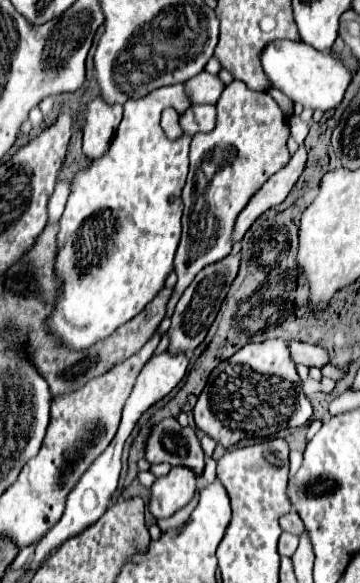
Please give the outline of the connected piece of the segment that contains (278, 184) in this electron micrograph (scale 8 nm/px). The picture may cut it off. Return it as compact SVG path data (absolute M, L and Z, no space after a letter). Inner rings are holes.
M299 147L295 151L295 155L291 155L289 163L283 169L279 169L275 175L271 175L265 181L265 185L249 199L245 209L235 219L235 227L233 227L233 235L231 235L233 245L237 245L243 239L245 231L263 211L279 205L289 195L291 187L295 185L295 181L299 179L301 171L305 167L305 161L307 161L307 151L305 151L305 147Z

